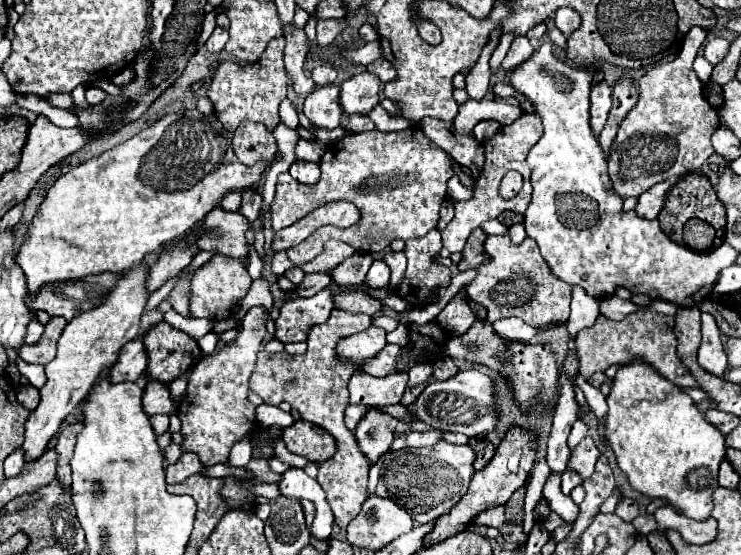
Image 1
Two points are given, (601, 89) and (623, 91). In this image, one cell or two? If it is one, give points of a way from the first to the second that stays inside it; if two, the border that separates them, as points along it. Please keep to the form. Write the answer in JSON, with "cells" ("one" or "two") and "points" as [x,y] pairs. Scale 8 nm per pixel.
{"cells":"two","points":[[598,137],[600,135],[600,132],[602,132],[604,126],[606,125],[606,120],[608,119],[613,104],[611,88]]}

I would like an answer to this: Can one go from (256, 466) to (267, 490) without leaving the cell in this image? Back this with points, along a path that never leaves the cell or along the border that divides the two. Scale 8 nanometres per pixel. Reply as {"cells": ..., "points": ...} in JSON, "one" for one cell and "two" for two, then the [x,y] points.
{"cells":"two","points":[[250,483],[254,483],[257,485],[261,483],[278,484]]}

